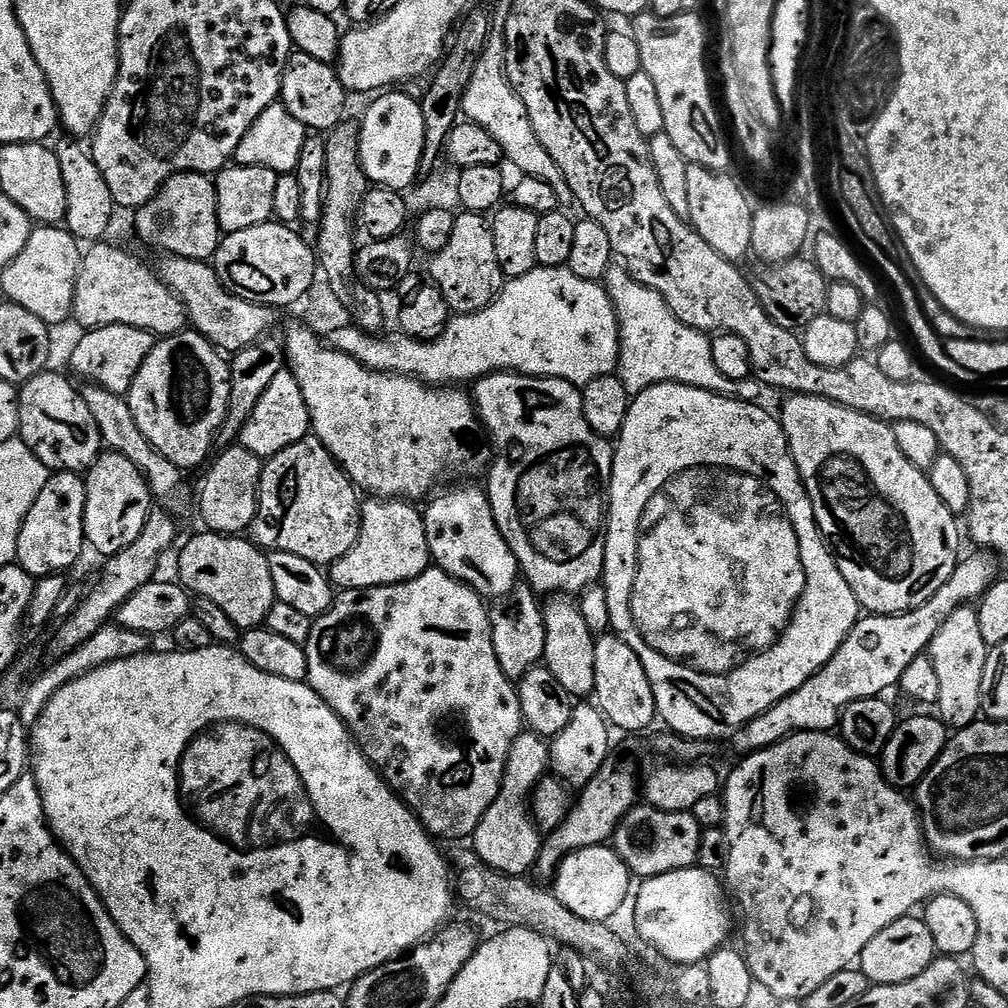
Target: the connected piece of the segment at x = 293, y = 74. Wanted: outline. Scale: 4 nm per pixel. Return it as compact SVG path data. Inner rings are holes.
M293 51L288 57L282 86L280 87L279 103L284 105L302 126L316 134L328 134L341 124L345 123L344 107L350 100L349 93L344 91L342 82L338 78L335 67L326 62L318 62L318 58L310 58L310 54Z

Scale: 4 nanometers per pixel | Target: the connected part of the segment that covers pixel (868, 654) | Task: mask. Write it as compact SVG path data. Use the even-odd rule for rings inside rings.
M987 550L973 551L973 556L965 555L959 561L954 574L922 606L909 612L899 612L896 616L865 615L856 621L854 630L838 646L838 654L822 666L794 694L786 694L770 710L758 714L745 728L740 728L731 737L730 744L740 754L760 752L764 748L774 746L785 736L798 732L832 732L840 723L840 713L850 702L858 702L875 696L883 697L887 688L895 689L899 685L906 666L914 662L914 658L925 655L934 634L961 606L971 605L998 579L998 561L993 553Z

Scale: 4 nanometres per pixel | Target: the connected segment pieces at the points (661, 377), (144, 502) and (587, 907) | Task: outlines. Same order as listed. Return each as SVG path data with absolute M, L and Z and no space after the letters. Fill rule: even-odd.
M609 268L602 283L614 306L616 321L620 327L620 360L616 364L615 375L619 376L622 386L626 386L629 394L666 382L689 384L695 388L716 392L719 396L753 402L759 401L759 396L766 392L765 385L755 379L732 381L726 378L714 366L714 359L711 358L711 339L696 328L682 323L670 310L662 294L635 280L627 268Z
M111 450L101 451L86 473L86 510L84 511L84 539L101 558L107 558L126 550L142 534L148 517L154 511L154 497L148 489L146 478L122 454Z
M599 844L598 846L590 846L583 848L577 852L571 852L567 858L556 867L556 875L551 881L550 890L558 898L558 902L562 902L562 906L566 906L566 910L570 910L573 914L578 914L578 918L586 918L590 922L608 922L620 912L620 907L624 903L629 903L630 893L634 888L634 877L628 871L626 862L622 862L622 858L617 854L615 847Z

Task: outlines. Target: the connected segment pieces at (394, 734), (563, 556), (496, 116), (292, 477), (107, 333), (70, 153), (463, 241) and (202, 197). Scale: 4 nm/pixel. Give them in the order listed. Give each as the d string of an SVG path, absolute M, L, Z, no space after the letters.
M430 566L425 572L418 574L418 578L401 584L387 584L381 588L345 588L333 599L330 607L321 616L315 617L311 624L308 640L303 641L308 685L324 699L330 710L334 710L334 714L338 714L362 754L375 766L388 787L415 812L429 836L445 836L448 840L456 840L459 836L471 837L482 822L486 810L490 810L494 798L498 798L510 746L522 731L520 694L517 685L508 680L506 674L502 674L502 666L498 666L485 601L470 586L455 580L441 568Z
M492 372L475 381L474 388L476 388L476 392L474 391L476 415L483 431L492 432L490 444L494 449L494 455L486 472L488 501L494 510L494 522L498 522L498 530L502 538L506 538L516 563L520 565L523 579L532 585L533 592L537 594L579 594L585 588L592 587L604 575L604 532L608 529L608 483L612 480L614 448L605 437L590 430L590 422L586 422L586 414L582 410L581 389L575 384L558 378L522 376L519 372Z
M496 22L493 23L492 31L490 33L490 43L487 48L484 49L483 56L478 56L476 58L476 65L474 66L474 78L470 78L470 86L464 89L464 102L462 105L462 112L465 117L471 123L477 124L478 126L482 126L482 130L486 130L490 134L490 138L494 138L494 142L498 142L498 146L500 147L500 151L502 153L503 159L505 161L509 160L510 163L513 164L514 167L517 168L517 173L526 175L526 176L533 176L534 178L542 178L542 182L547 182L549 186L552 187L554 190L554 194L558 194L558 202L561 206L570 206L576 204L576 195L570 190L570 186L566 182L566 178L562 174L562 170L558 170L558 166L554 162L554 158L550 158L550 154L546 150L546 146L542 146L542 142L538 142L538 134L534 134L534 126L530 122L530 118L528 117L528 111L526 110L526 106L522 102L522 98L518 98L518 94L515 92L514 89L508 85L508 79L506 78L506 74L504 73L504 25L503 23Z
M309 434L294 442L294 446L286 446L286 450L263 465L260 495L256 497L256 517L250 529L250 539L261 550L298 554L298 558L306 558L306 562L311 564L331 566L350 554L354 542L358 542L361 503L352 479L340 469L330 450L326 450L316 435Z
M121 324L93 328L83 335L72 348L73 370L81 376L81 381L97 384L99 388L105 388L119 396L124 396L130 390L138 370L142 370L142 362L146 362L157 341L157 337L146 330Z
M64 138L54 144L54 151L58 158L58 166L62 166L62 178L66 182L66 214L63 223L77 241L100 242L105 239L108 227L112 224L114 205L110 186L106 186L106 178L102 178L102 170L94 162L91 151L84 148L79 139Z
M461 211L456 218L454 234L450 234L450 242L440 252L431 257L432 265L428 272L431 283L441 292L452 314L477 312L504 289L506 277L502 266L498 266L498 253L494 251L494 234L492 221L487 215L479 212Z
M183 172L160 186L154 198L135 209L136 232L160 254L211 261L222 239L216 205L216 185L205 173Z

